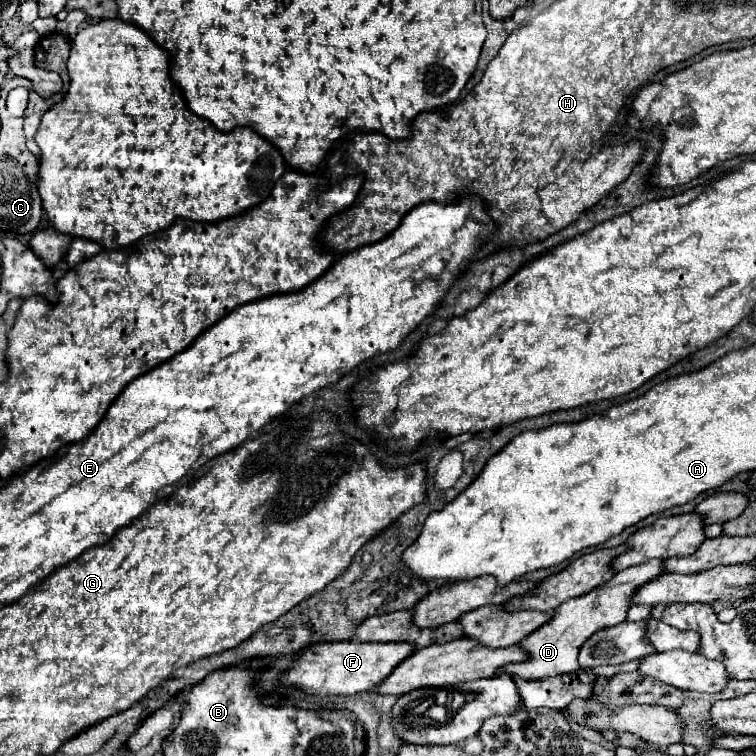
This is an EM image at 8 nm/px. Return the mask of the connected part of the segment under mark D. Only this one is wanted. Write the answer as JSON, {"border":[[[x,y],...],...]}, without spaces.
{"border":[[[649,560],[649,562],[643,562],[639,566],[631,566],[627,570],[617,572],[609,582],[597,586],[595,590],[591,590],[591,592],[587,592],[579,598],[567,600],[565,604],[561,604],[553,612],[551,620],[547,620],[541,628],[537,628],[535,632],[531,632],[527,638],[523,638],[519,642],[519,646],[527,652],[527,660],[503,666],[495,672],[495,676],[509,674],[509,676],[521,676],[525,680],[539,680],[539,678],[559,676],[559,674],[581,672],[583,668],[577,662],[577,654],[579,654],[581,644],[591,634],[595,634],[597,630],[623,622],[625,616],[627,616],[627,610],[629,610],[631,594],[641,584],[657,578],[661,574],[661,566],[663,566],[663,562],[659,562],[659,560]]]}

